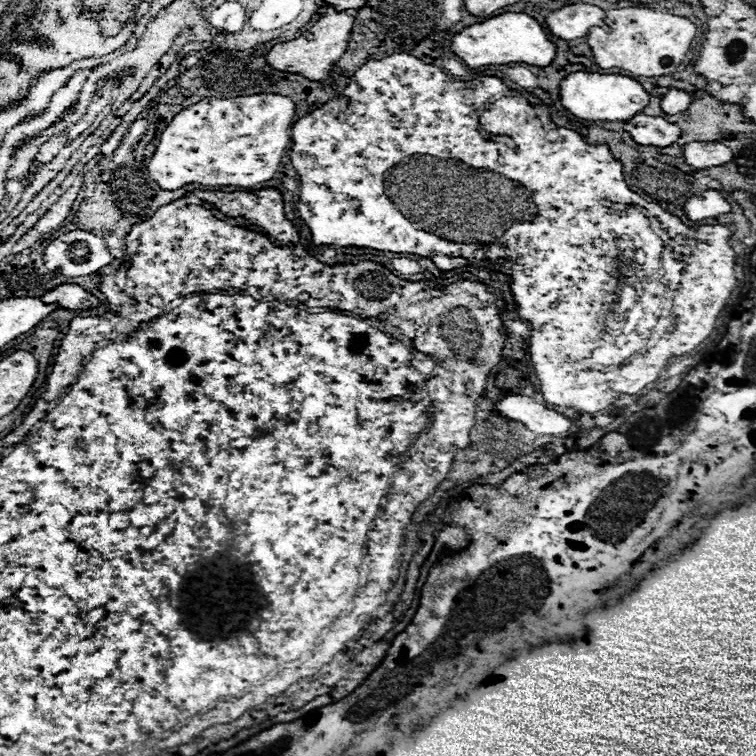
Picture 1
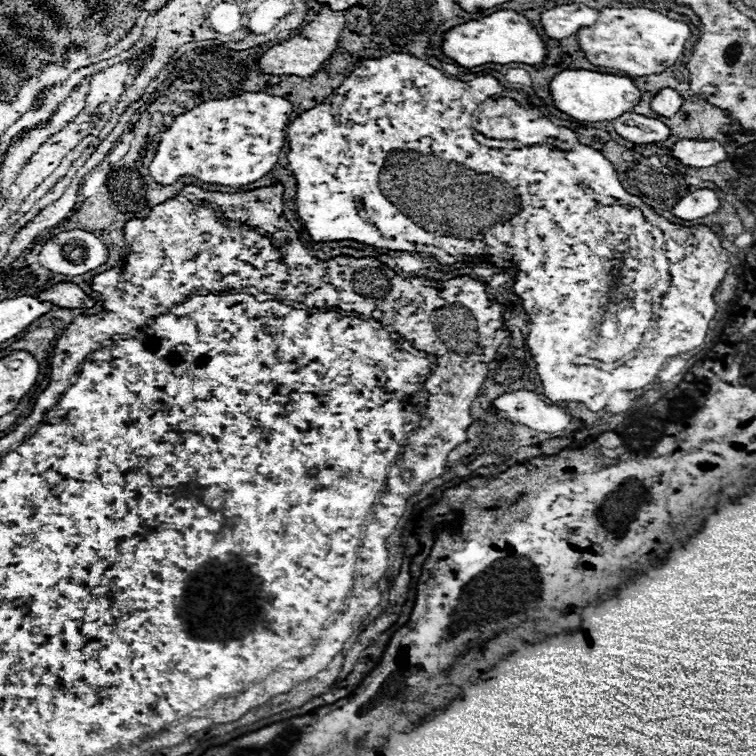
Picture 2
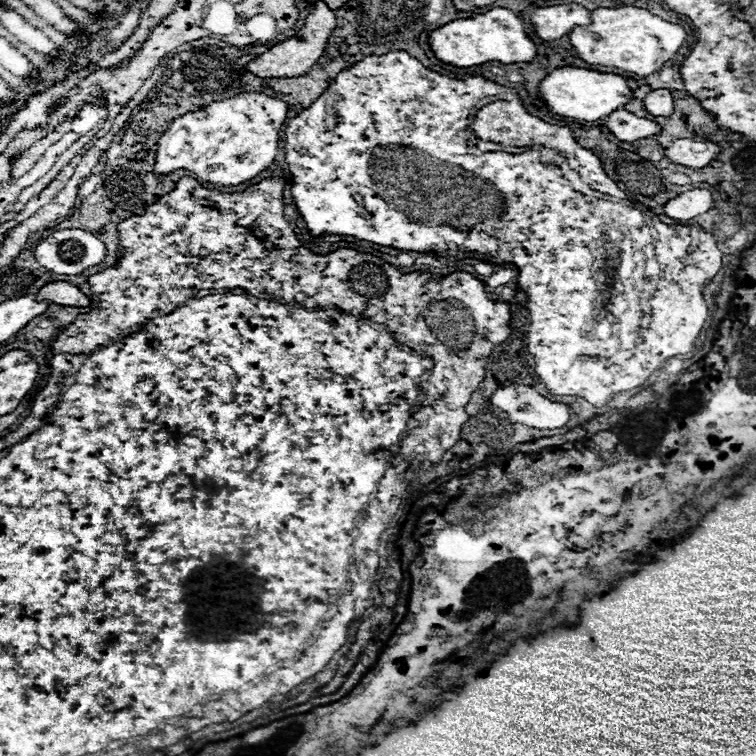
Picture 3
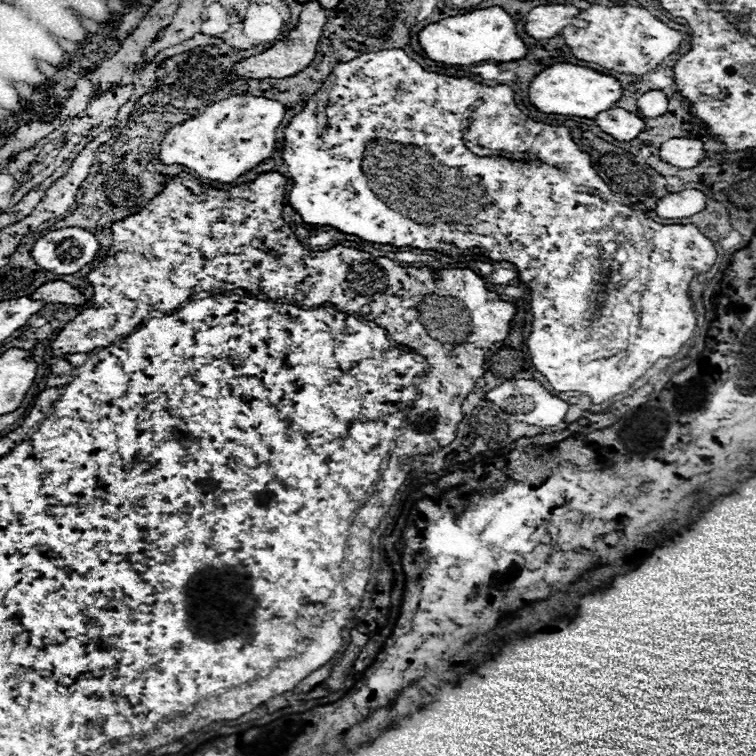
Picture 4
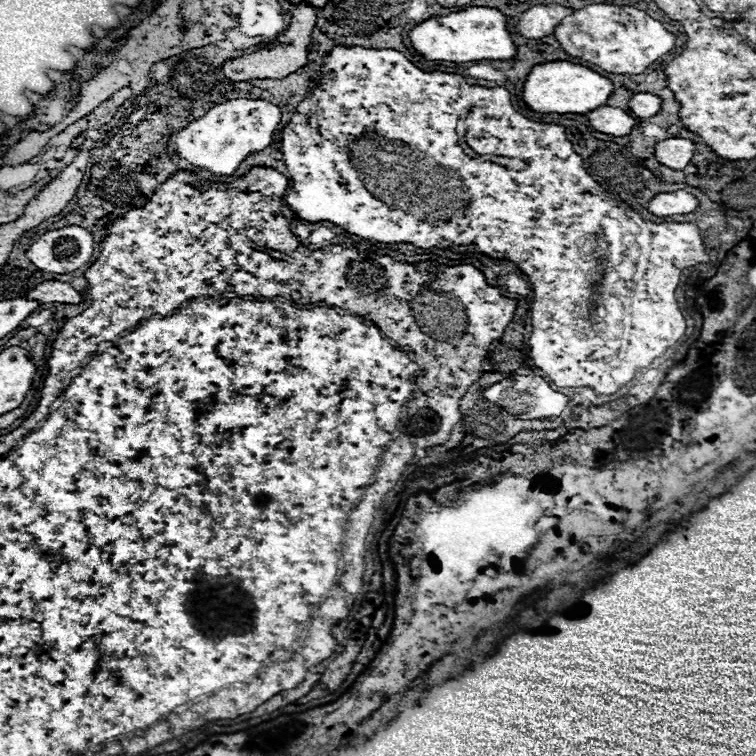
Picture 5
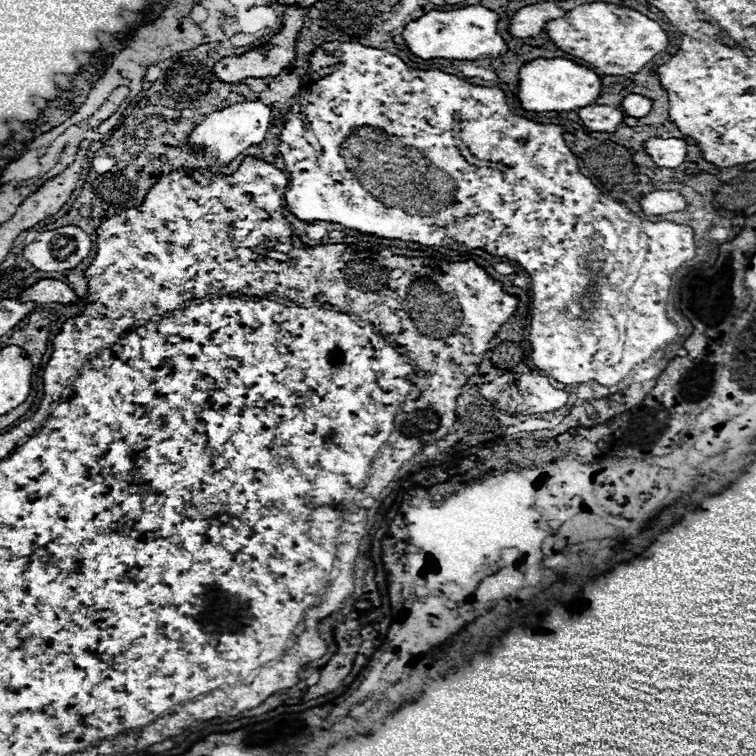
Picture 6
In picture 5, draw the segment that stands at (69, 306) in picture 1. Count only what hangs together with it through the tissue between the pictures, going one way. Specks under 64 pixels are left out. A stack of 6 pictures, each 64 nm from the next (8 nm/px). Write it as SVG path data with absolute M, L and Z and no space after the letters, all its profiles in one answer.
M46 280L38 286L34 286L26 296L26 300L38 300L40 304L48 302L60 302L60 304L78 304L82 296L66 282L60 280Z

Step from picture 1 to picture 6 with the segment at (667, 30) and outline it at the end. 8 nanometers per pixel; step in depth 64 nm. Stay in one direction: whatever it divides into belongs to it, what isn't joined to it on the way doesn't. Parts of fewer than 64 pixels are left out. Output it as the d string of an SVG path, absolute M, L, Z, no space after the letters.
M606 2L580 4L568 10L564 18L550 20L548 26L544 26L544 32L562 52L586 60L606 76L640 72L646 62L668 46L666 32L654 20L632 8Z

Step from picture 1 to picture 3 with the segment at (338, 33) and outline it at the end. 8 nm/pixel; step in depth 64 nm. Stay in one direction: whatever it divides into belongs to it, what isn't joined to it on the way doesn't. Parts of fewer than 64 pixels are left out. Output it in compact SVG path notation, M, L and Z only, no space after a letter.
M314 2L312 8L308 10L304 26L292 38L272 46L268 52L250 60L246 64L248 72L252 72L254 76L260 76L260 78L292 78L292 76L306 74L316 64L316 60L322 56L324 44L330 38L334 26L336 26L336 16L332 14L332 10L324 2Z

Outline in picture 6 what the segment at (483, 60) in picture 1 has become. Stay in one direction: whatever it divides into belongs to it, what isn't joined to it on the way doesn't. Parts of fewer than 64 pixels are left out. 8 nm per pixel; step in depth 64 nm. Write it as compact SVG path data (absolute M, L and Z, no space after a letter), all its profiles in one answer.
M466 6L458 10L430 10L418 20L410 20L404 30L402 38L410 52L418 58L448 58L448 60L476 60L484 54L504 54L506 44L504 38L496 32L498 14L484 8L484 6Z

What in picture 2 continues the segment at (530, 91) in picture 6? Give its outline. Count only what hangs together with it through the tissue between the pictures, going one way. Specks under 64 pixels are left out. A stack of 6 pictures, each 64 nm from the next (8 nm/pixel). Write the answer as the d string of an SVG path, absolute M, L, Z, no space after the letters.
M562 70L558 72L550 82L550 94L554 100L554 106L584 122L600 122L600 120L614 120L624 112L630 112L634 104L640 100L640 90L634 86L634 82L628 76L616 76L616 74L602 74L592 70Z

